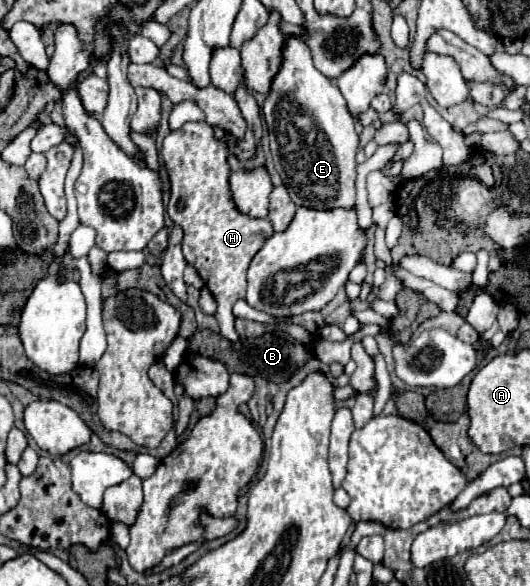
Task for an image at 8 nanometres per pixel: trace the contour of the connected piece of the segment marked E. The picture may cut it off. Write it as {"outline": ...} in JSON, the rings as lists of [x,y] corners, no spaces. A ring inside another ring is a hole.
{"outline":[[[289,38],[285,44],[283,66],[265,100],[263,116],[269,126],[273,164],[291,200],[313,210],[351,210],[355,206],[355,152],[359,146],[353,116],[347,112],[339,88],[315,70],[311,52],[299,38]],[[285,120],[301,122],[291,130],[285,128]]]}

